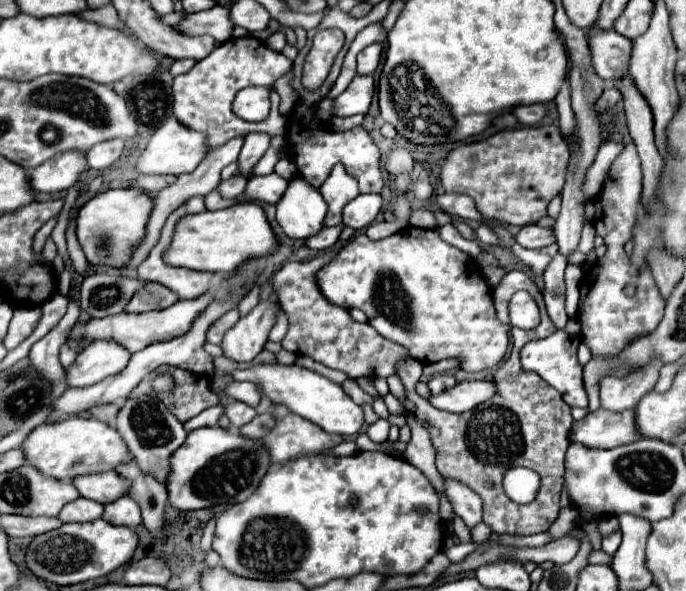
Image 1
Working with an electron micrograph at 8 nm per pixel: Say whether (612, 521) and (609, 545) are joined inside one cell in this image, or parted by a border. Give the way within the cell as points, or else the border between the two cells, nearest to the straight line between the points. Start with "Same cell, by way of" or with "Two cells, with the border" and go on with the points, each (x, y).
Two cells, with the border (603, 539), (604, 537), (607, 537), (612, 533), (620, 531)

